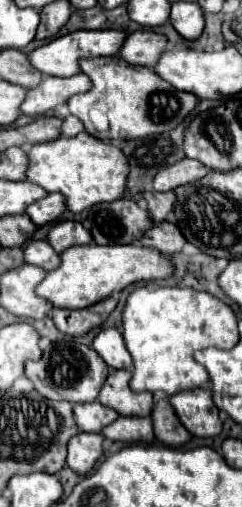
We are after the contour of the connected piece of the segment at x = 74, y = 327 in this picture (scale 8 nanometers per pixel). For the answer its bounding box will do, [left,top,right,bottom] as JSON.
[51,297,117,337]

